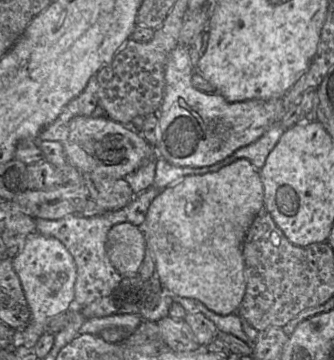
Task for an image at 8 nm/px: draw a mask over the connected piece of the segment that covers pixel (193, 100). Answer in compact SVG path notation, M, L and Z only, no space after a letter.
M178 44L169 54L165 68L163 100L158 111L158 156L181 167L206 167L229 157L236 150L257 141L273 124L279 124L286 114L283 98L251 99L229 102L220 94L208 94L195 89L191 83L193 70L188 46Z

